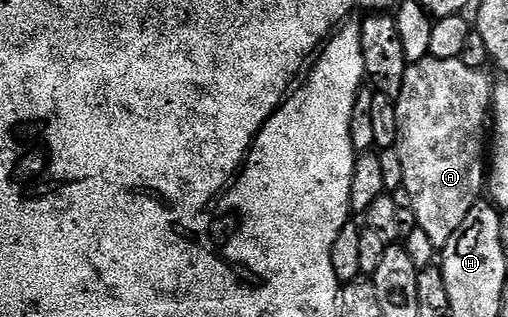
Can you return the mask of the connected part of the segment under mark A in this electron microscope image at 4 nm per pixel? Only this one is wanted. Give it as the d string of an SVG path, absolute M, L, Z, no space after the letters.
M425 58L407 65L404 88L400 88L400 96L396 100L396 124L398 125L398 145L396 148L400 152L400 164L404 168L404 180L402 181L404 194L410 197L408 206L414 212L416 226L423 230L436 248L446 246L448 240L452 240L456 228L460 228L460 224L464 224L464 216L468 216L468 212L472 212L472 208L484 194L484 183L488 178L488 162L484 155L488 150L488 115L492 110L492 82L489 82L484 75L486 74L482 70L466 67L461 58L453 58L452 60Z

